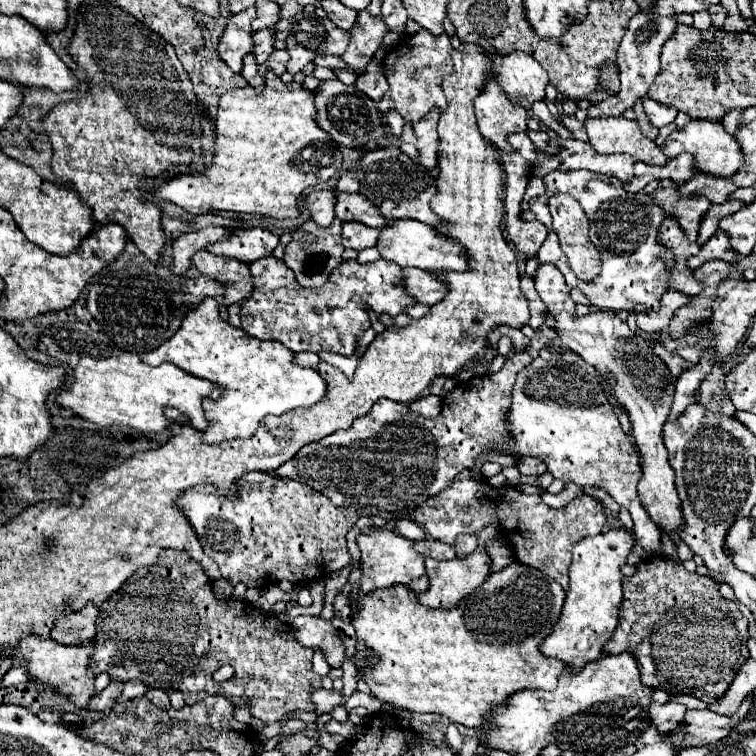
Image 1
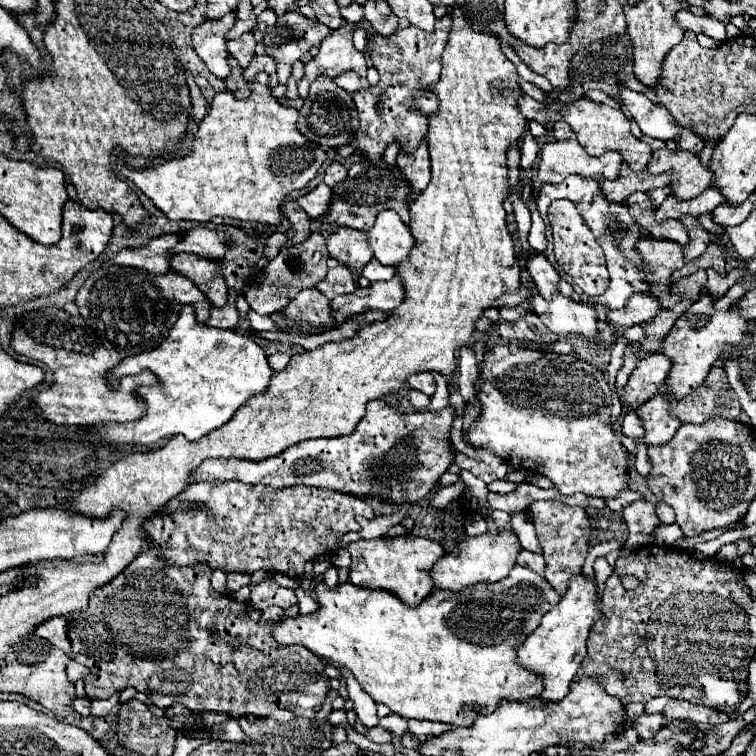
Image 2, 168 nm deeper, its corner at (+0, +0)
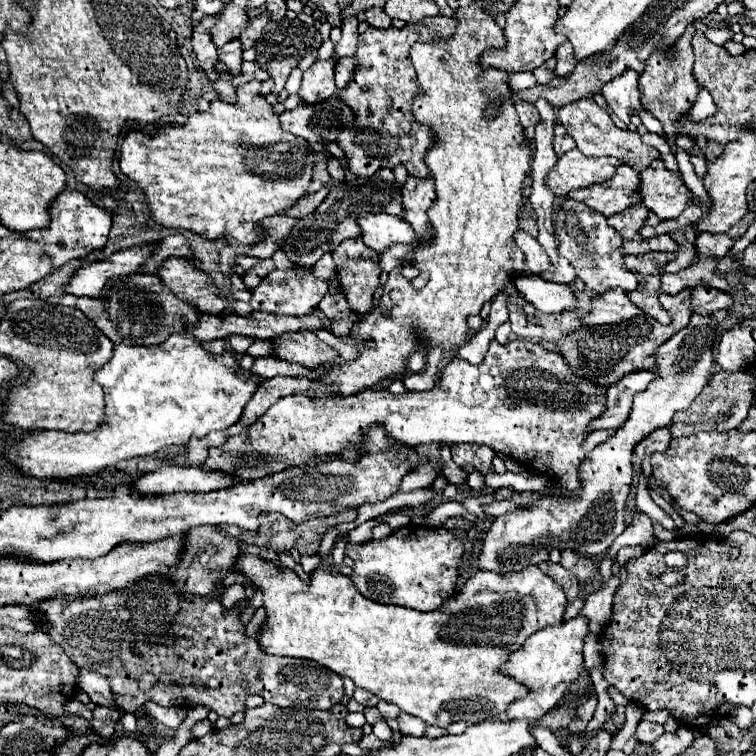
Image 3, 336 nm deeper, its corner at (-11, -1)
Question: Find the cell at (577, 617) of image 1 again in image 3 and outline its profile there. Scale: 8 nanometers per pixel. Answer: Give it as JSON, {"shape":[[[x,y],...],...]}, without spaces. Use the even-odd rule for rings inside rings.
{"shape":[[[575,616],[561,622],[559,628],[543,628],[535,632],[525,640],[523,648],[509,656],[507,664],[503,664],[503,672],[529,686],[531,692],[511,704],[511,710],[507,710],[507,718],[539,720],[545,712],[549,712],[563,700],[563,696],[569,692],[569,686],[583,672],[583,644],[589,632],[589,620],[585,616]]]}

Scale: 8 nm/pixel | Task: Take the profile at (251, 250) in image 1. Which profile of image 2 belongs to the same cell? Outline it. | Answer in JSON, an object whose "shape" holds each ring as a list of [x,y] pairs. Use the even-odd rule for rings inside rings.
{"shape":[[[196,227],[190,229],[182,235],[180,243],[176,245],[176,253],[186,251],[186,253],[194,253],[200,255],[204,259],[220,259],[224,257],[228,245],[224,241],[224,237],[220,233],[216,233],[214,229],[206,229],[206,227]]]}

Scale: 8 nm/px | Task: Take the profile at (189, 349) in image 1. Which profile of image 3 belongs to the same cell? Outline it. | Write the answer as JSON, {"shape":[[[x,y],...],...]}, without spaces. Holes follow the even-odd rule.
{"shape":[[[175,332],[159,346],[125,346],[115,344],[115,352],[109,364],[95,372],[95,380],[103,386],[105,392],[105,420],[93,432],[33,432],[25,436],[15,448],[7,448],[5,456],[25,470],[31,476],[57,476],[57,478],[73,478],[81,474],[97,474],[107,466],[115,466],[121,460],[133,456],[155,454],[165,446],[181,446],[187,444],[191,436],[203,438],[211,430],[225,430],[235,424],[245,404],[253,398],[255,390],[263,382],[261,376],[251,370],[243,370],[239,358],[233,352],[211,354],[203,348],[201,340],[191,332]]]}

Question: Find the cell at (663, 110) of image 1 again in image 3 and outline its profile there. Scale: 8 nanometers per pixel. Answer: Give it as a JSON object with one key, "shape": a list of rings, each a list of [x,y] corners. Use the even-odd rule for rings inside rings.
{"shape":[[[627,70],[625,74],[607,82],[601,90],[601,94],[605,96],[611,110],[623,122],[629,122],[631,112],[645,112],[647,110],[641,102],[641,92],[639,92],[637,78],[639,78],[639,74],[635,70]]]}

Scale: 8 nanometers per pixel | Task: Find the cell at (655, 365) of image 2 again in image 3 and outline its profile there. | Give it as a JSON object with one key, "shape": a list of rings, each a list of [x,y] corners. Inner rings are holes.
{"shape":[[[637,370],[637,372],[629,372],[619,382],[611,384],[607,388],[607,412],[603,412],[603,416],[599,416],[595,424],[591,424],[591,430],[621,428],[631,414],[633,396],[637,392],[643,392],[653,378],[657,378],[657,372]]]}

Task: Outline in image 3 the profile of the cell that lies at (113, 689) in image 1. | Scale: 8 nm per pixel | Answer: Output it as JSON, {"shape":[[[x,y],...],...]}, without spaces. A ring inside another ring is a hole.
{"shape":[[[71,700],[71,706],[67,708],[67,712],[69,714],[75,714],[75,716],[81,716],[81,718],[87,718],[87,720],[91,720],[93,718],[93,714],[91,714],[91,710],[83,704],[83,702],[79,702],[79,700]]]}

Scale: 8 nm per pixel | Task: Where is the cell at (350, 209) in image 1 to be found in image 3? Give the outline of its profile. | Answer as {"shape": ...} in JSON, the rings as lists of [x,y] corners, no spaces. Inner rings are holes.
{"shape":[[[327,186],[327,188],[321,188],[321,190],[315,192],[315,194],[305,194],[305,196],[303,196],[301,200],[297,200],[285,214],[287,214],[287,216],[293,216],[293,218],[303,218],[303,216],[315,212],[315,208],[327,198],[329,192],[331,192],[331,188]]]}

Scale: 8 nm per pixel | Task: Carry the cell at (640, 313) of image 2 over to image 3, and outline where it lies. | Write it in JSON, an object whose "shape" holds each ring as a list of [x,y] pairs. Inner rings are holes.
{"shape":[[[615,288],[593,298],[591,314],[585,316],[583,322],[587,326],[611,326],[611,324],[627,322],[639,314],[641,314],[641,308],[629,300],[627,292],[623,292],[621,288]]]}

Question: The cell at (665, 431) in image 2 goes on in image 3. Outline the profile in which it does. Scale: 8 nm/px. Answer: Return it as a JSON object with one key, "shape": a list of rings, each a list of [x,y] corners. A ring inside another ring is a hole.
{"shape":[[[657,428],[657,430],[653,430],[647,438],[643,438],[639,444],[637,444],[637,448],[635,448],[635,452],[637,452],[637,456],[641,458],[641,456],[649,456],[649,454],[653,454],[653,452],[665,452],[665,448],[669,446],[669,442],[671,442],[671,430],[669,428]]]}

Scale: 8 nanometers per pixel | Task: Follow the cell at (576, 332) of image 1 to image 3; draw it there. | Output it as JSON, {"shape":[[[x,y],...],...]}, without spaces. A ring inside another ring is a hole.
{"shape":[[[519,274],[515,288],[525,296],[527,302],[545,314],[561,314],[577,306],[577,298],[569,286],[545,282],[535,274]]]}

